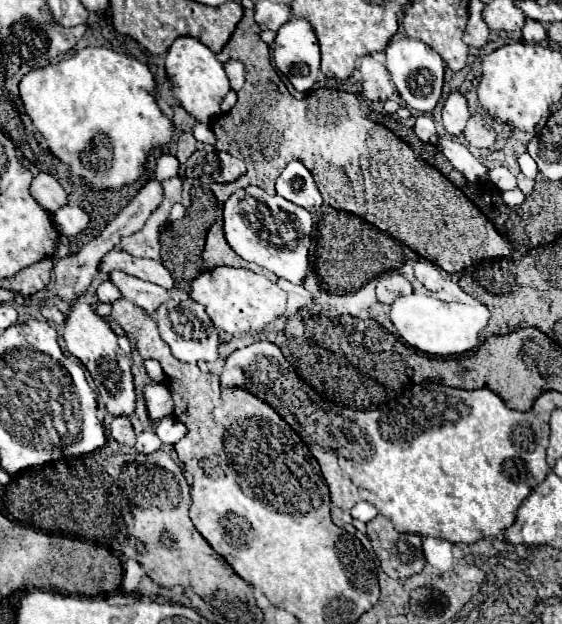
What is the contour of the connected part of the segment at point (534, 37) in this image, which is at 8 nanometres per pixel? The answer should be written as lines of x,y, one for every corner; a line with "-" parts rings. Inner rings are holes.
526,20
524,28
522,28
522,36
526,42
542,42
542,40
546,40
546,28
544,28
544,24
540,24
536,20

